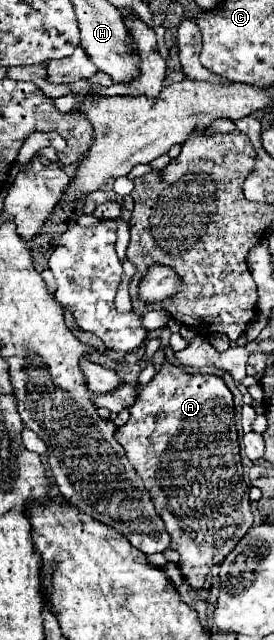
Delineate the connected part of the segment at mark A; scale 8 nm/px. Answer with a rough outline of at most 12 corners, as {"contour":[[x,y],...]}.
{"contour":[[165,362],[117,442],[201,588],[253,524],[233,394]]}

